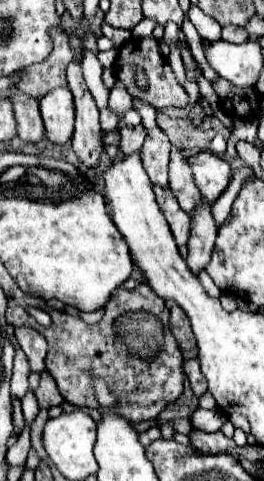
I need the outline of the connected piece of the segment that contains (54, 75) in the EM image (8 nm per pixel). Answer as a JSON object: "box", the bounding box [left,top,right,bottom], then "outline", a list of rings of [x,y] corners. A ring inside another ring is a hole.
{"box":[17,28,81,98],"outline":[[[61,28],[51,30],[53,36],[53,52],[45,62],[39,62],[37,66],[29,66],[23,70],[23,80],[17,84],[19,90],[33,98],[43,98],[49,90],[65,86],[65,68],[67,64],[77,58],[81,60],[81,54],[73,54],[69,46],[67,34],[61,32]]]}

